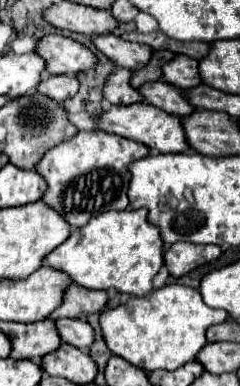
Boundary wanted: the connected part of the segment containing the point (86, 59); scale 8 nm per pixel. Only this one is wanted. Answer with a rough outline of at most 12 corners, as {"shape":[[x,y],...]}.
{"shape":[[44,36],[36,52],[50,74],[78,74],[98,64],[74,38]]}

